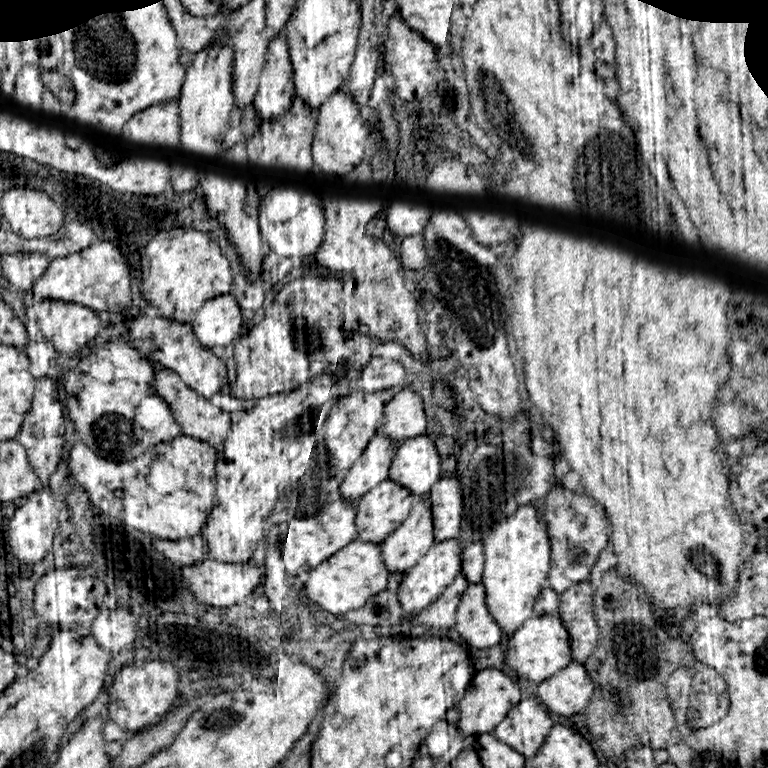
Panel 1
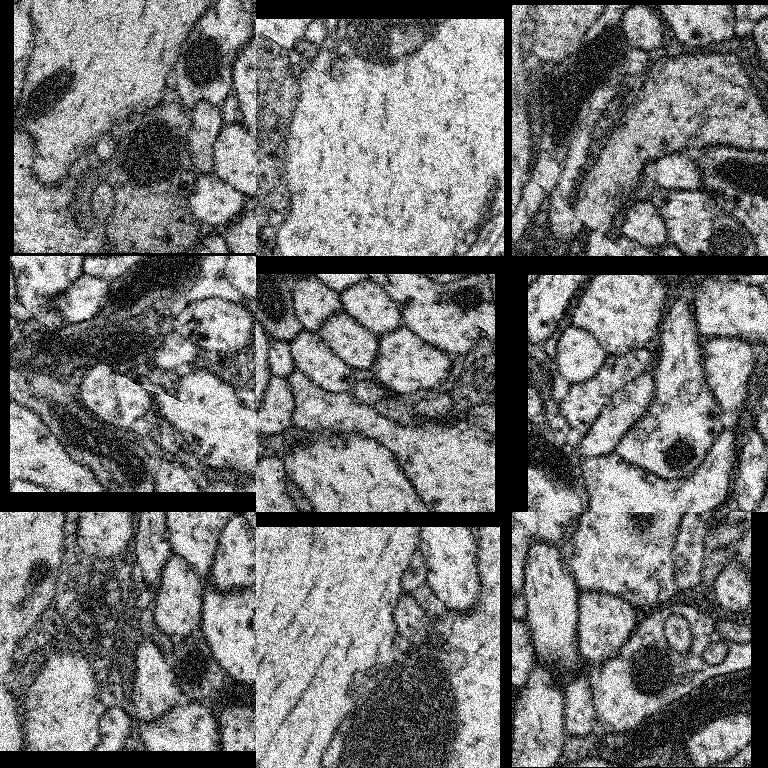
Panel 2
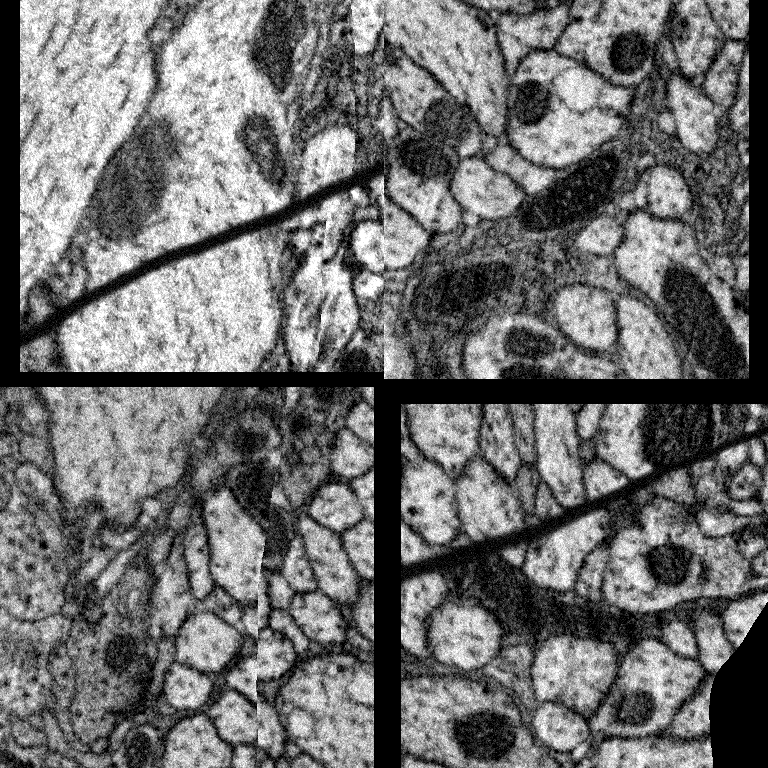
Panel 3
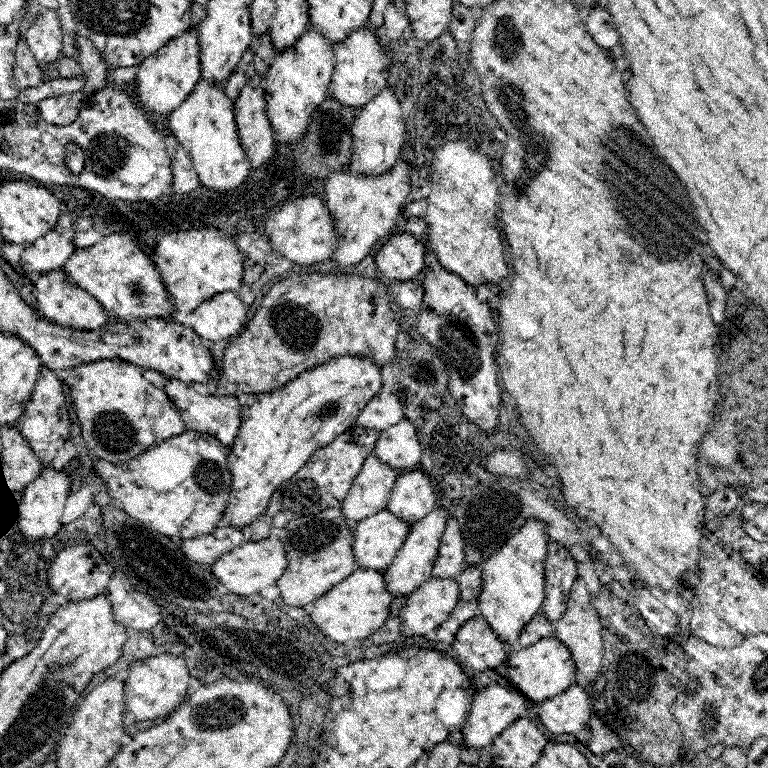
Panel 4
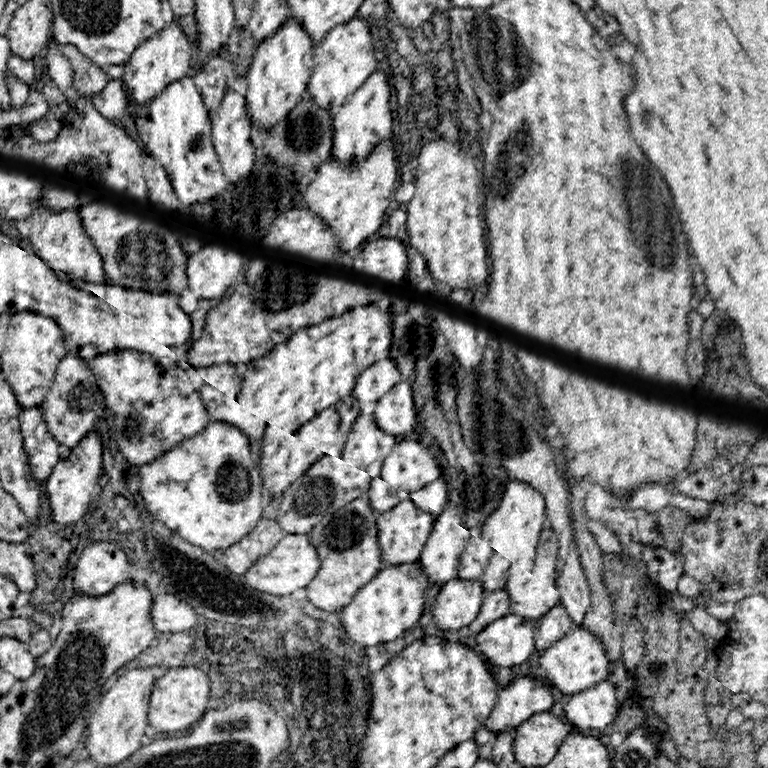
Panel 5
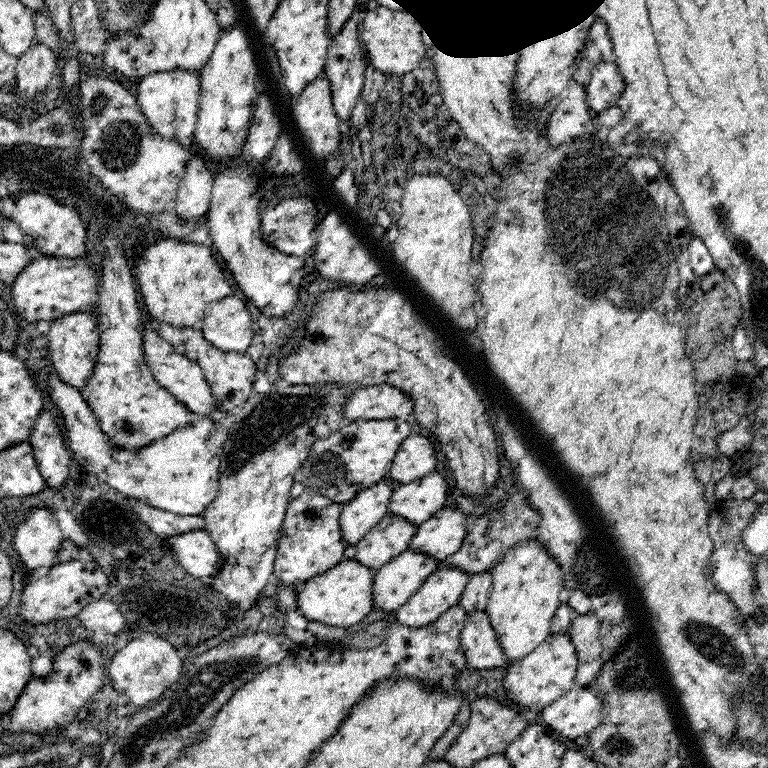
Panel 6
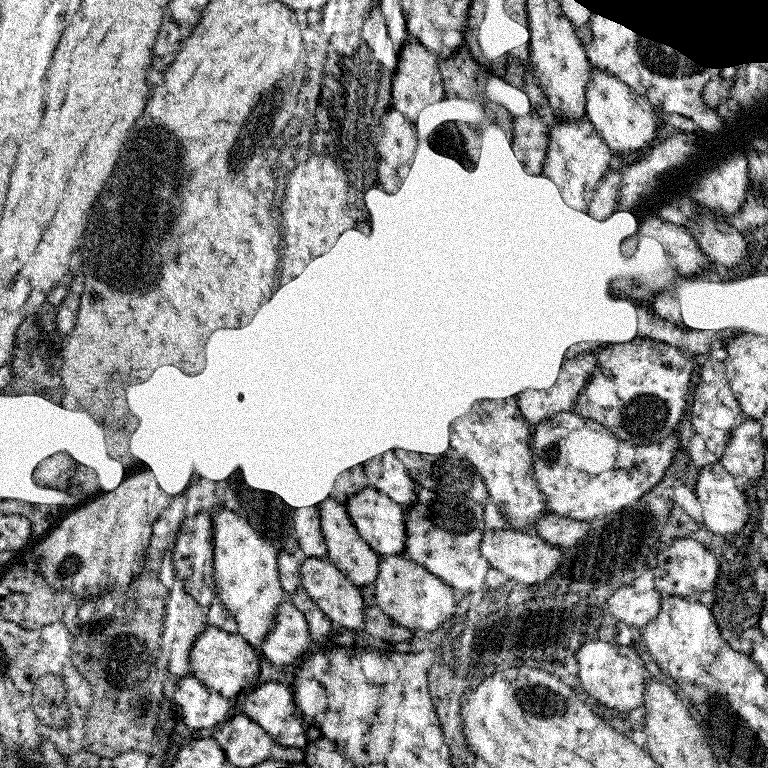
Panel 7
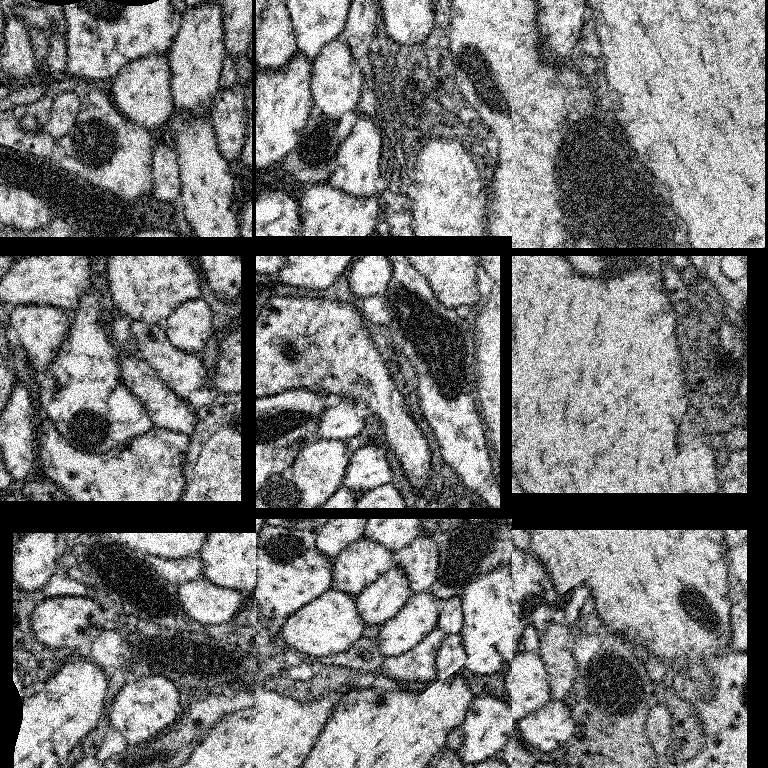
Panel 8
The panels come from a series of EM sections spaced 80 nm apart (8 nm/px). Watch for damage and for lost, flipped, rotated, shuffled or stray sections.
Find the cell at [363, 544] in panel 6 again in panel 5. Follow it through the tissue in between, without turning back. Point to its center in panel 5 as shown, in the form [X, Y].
[403, 533]

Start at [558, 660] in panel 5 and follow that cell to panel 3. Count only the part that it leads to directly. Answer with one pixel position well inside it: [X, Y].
[205, 644]

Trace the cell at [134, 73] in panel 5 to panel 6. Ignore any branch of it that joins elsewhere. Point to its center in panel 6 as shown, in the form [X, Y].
[170, 99]

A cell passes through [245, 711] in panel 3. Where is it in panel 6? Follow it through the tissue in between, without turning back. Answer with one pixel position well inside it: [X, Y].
[536, 755]

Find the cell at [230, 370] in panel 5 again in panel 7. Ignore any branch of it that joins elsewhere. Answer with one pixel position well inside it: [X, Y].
[541, 395]

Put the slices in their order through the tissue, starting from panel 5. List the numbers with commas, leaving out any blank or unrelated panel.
5, 3, 4, 7, 1, 8, 2, 6

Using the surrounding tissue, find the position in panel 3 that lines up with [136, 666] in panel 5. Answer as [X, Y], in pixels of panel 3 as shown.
[626, 287]

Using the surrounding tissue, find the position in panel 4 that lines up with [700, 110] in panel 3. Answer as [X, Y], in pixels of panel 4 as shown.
[43, 488]

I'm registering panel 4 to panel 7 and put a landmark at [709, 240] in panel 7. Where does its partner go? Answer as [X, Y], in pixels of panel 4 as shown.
[45, 262]

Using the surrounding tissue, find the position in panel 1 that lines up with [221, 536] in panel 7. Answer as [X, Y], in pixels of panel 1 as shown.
[542, 521]

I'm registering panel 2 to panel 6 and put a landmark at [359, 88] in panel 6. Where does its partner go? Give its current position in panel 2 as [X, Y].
[139, 573]

